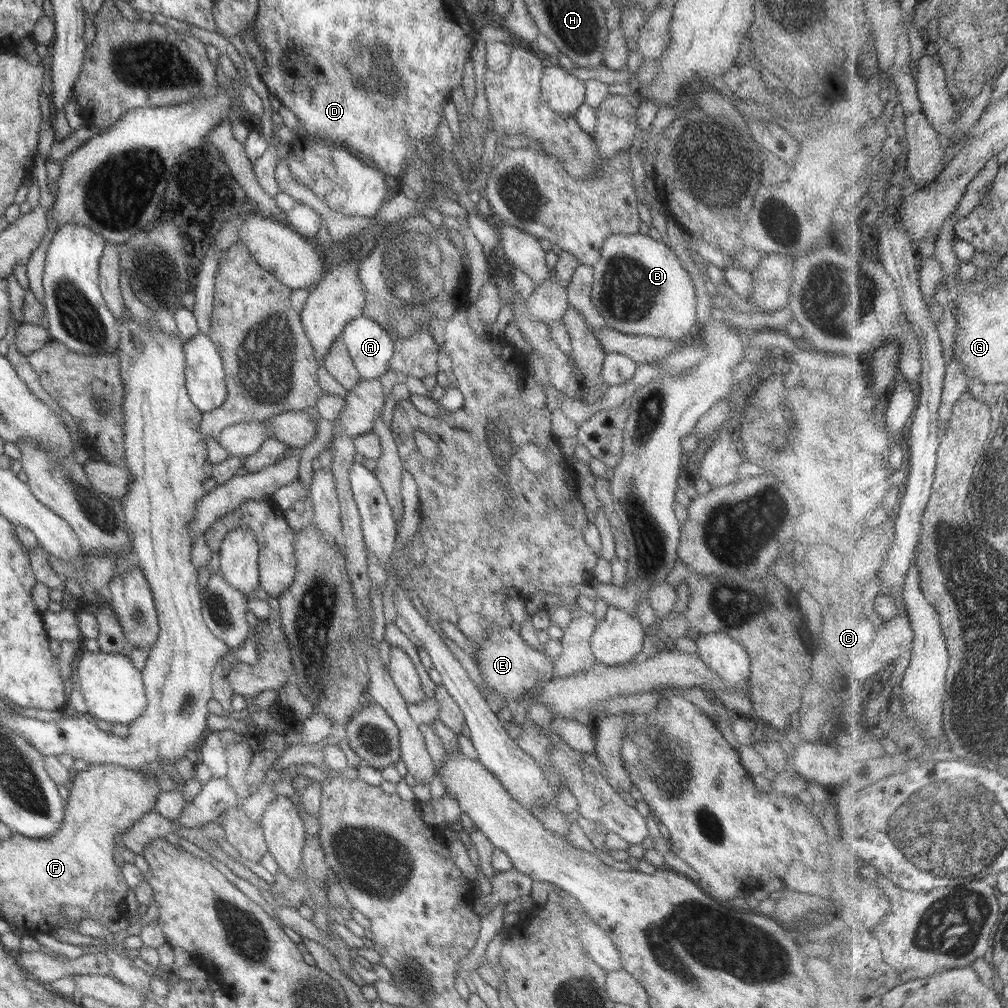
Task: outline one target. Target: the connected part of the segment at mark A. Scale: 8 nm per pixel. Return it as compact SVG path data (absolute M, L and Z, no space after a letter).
M357 316L345 324L339 338L360 380L377 379L386 372L393 355L393 338L379 324L365 316Z

